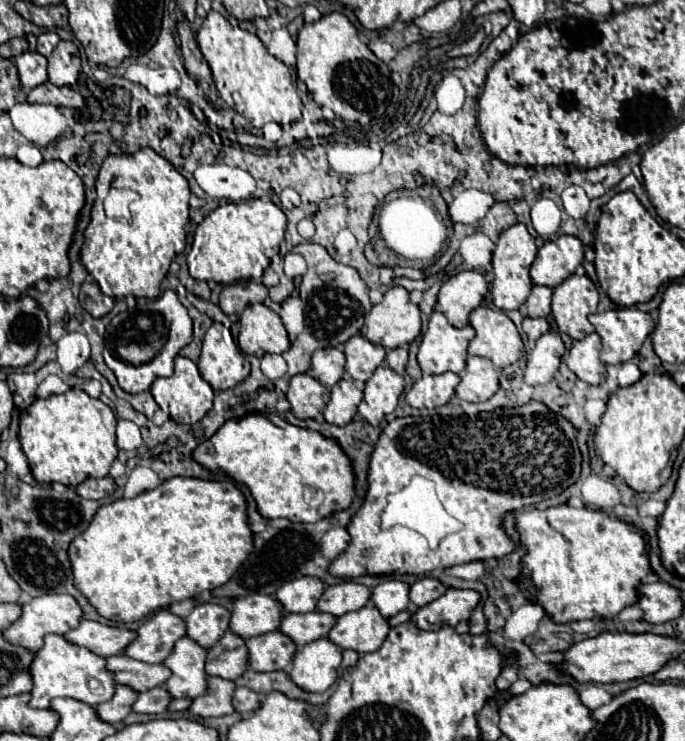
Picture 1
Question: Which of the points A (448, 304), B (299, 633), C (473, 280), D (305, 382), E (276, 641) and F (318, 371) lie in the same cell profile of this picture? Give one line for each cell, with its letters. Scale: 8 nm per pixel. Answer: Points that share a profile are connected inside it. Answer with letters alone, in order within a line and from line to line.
A C
B
D
E
F

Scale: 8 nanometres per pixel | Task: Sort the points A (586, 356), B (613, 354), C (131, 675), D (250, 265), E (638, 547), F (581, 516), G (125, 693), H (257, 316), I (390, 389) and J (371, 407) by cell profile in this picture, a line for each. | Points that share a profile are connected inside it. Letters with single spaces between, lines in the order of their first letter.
A
B
C
D
E F
G
H
I J

